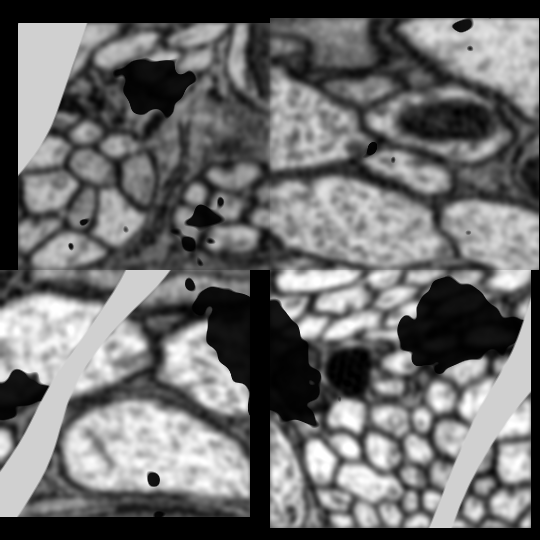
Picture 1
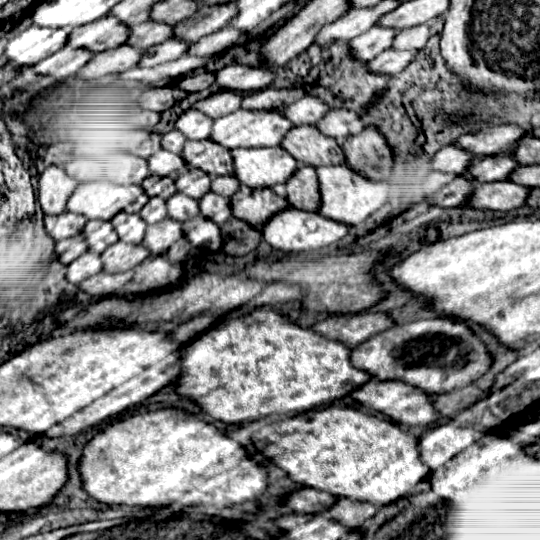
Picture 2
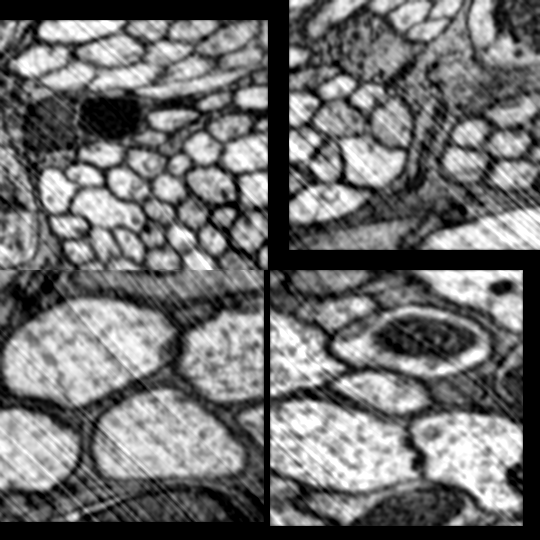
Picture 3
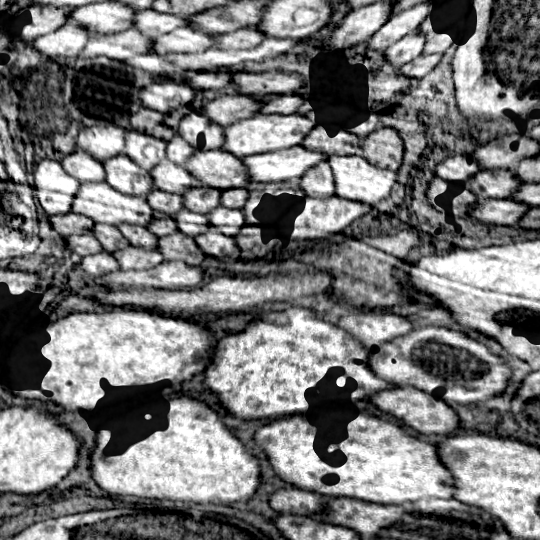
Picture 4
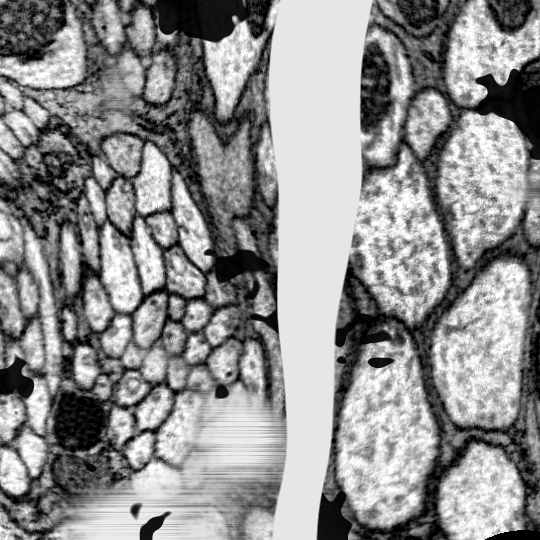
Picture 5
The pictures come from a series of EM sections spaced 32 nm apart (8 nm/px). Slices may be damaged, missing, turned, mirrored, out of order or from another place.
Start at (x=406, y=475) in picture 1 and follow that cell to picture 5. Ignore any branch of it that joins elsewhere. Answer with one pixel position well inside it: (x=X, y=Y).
(x=176, y=373)

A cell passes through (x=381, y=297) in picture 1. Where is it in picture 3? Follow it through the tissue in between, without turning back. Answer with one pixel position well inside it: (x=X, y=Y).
(x=165, y=53)

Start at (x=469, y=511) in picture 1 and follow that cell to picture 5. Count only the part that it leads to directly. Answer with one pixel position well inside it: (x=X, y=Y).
(x=197, y=312)

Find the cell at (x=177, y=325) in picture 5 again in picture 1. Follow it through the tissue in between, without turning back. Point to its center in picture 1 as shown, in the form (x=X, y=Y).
(x=442, y=474)

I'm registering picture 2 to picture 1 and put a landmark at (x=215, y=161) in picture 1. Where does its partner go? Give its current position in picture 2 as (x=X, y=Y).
(x=456, y=131)

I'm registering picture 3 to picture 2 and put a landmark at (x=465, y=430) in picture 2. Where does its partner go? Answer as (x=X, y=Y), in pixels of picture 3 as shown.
(x=461, y=413)

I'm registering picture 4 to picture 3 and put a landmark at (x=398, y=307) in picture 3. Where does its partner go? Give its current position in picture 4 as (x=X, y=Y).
(x=420, y=331)

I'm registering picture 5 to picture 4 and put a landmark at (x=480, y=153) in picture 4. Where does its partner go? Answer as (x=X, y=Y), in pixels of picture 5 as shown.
(x=115, y=56)

